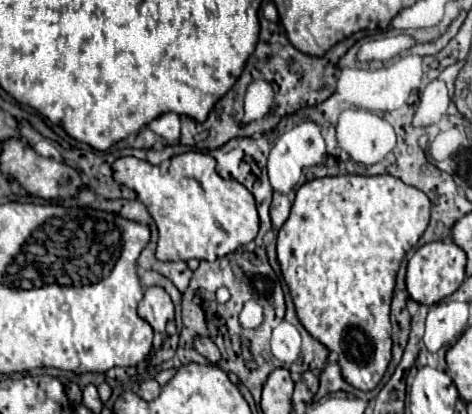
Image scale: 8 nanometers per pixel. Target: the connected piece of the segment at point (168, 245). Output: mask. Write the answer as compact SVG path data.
M198 151L172 159L166 173L146 161L122 157L114 163L116 181L132 187L152 215L160 239L156 257L160 261L188 261L192 257L216 261L258 235L258 213L254 195L238 181L226 181L216 173L214 157Z

